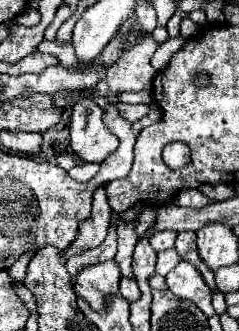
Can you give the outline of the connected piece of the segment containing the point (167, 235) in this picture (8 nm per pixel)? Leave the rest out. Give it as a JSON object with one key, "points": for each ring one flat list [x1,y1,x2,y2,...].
{"points":[[156,231,156,233,150,237,150,245,152,245,156,251,172,249,172,247,174,247,174,241,176,241,176,231]]}

